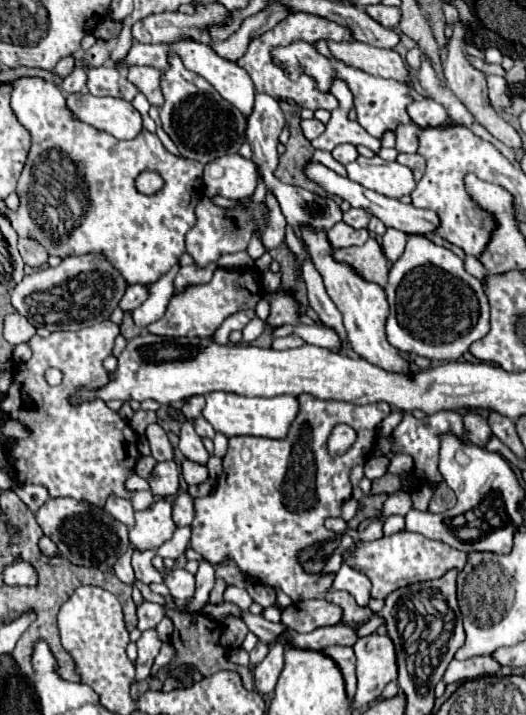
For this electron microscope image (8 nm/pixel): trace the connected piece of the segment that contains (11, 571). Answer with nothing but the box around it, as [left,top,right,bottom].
[5,563,37,585]

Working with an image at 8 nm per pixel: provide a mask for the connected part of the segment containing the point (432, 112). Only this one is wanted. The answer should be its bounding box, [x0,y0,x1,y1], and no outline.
[407,97,447,127]

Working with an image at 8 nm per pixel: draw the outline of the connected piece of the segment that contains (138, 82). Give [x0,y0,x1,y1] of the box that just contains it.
[127,67,163,107]

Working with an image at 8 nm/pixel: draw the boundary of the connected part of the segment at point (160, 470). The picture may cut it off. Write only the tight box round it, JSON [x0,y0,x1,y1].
[149,461,179,497]

